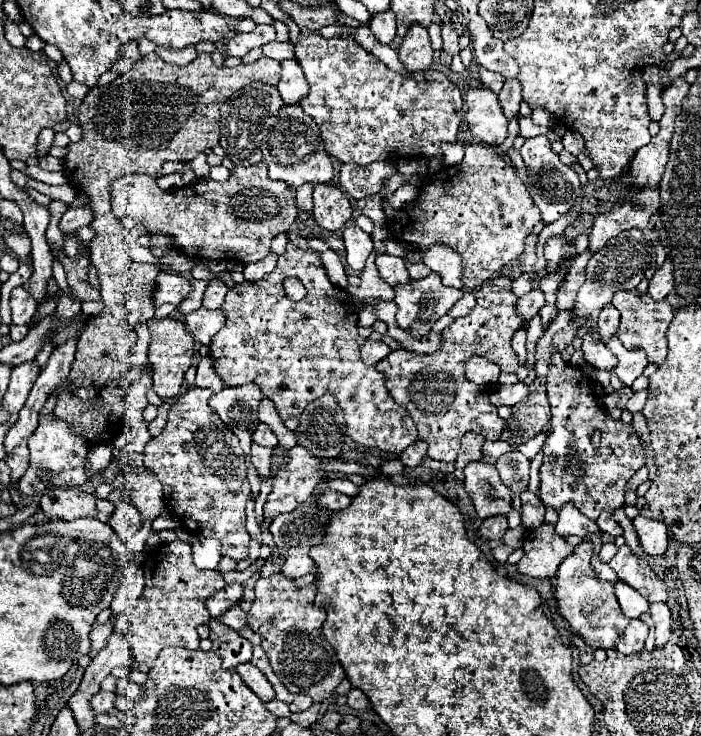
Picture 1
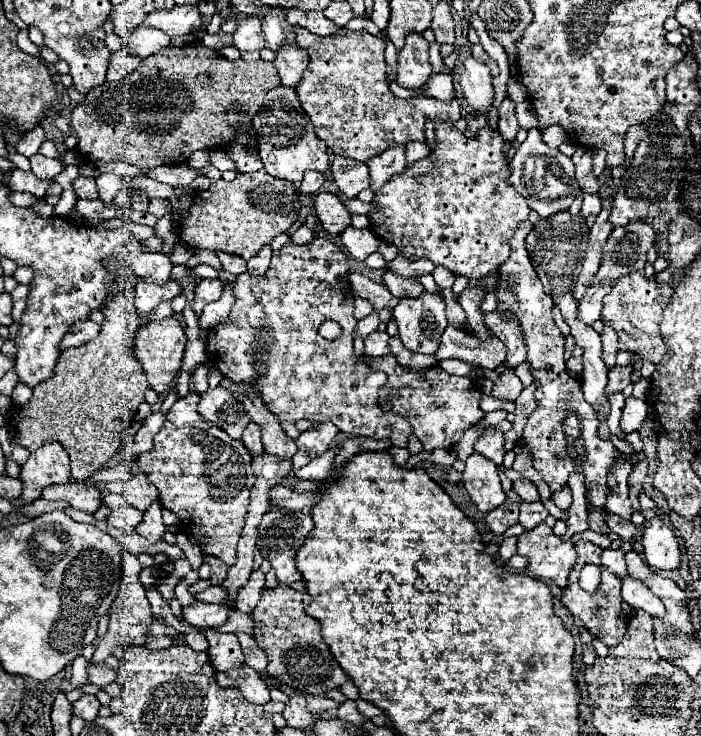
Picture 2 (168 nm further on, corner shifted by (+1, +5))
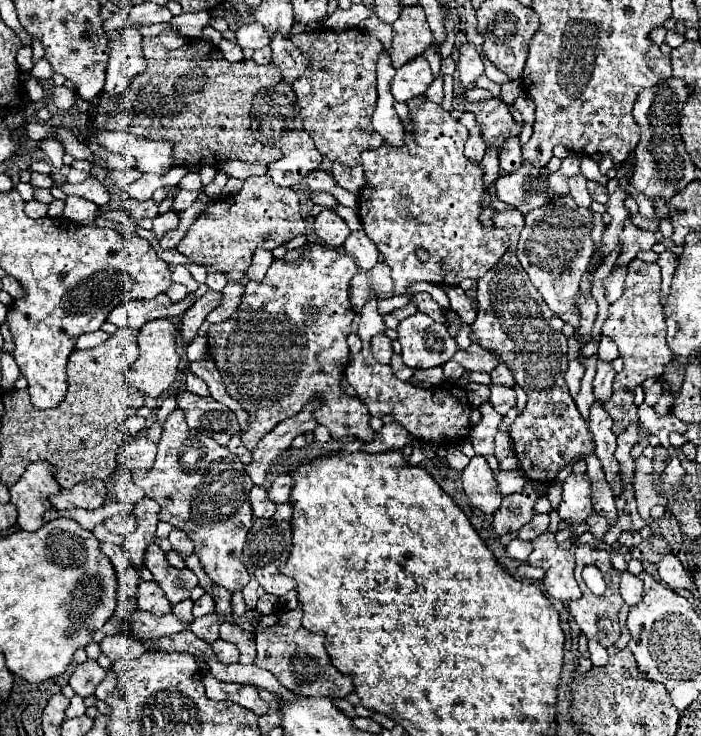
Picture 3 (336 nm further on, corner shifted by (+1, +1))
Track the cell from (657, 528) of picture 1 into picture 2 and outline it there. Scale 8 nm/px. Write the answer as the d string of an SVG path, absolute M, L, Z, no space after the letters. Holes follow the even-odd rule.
M654 517L642 525L642 545L650 567L676 569L680 565L680 547L672 529Z

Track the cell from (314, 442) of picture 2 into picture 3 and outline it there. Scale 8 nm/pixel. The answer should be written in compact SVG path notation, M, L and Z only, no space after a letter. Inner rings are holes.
M288 473L278 475L278 477L274 479L274 483L272 483L272 487L268 489L268 497L270 497L270 501L274 501L276 505L286 503L288 497L290 497L292 487L294 487L294 479L292 479Z

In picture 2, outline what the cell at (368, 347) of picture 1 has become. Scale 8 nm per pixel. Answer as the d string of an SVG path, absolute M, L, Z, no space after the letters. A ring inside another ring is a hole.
M374 331L372 335L368 335L368 337L364 339L364 353L366 353L368 357L378 357L378 355L386 355L386 353L390 353L388 339L390 339L388 333Z

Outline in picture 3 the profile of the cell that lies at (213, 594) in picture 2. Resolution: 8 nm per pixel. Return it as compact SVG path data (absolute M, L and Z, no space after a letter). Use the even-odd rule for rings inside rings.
M202 595L196 603L194 603L194 609L192 609L192 615L194 617L202 617L202 615L208 615L214 611L214 599L210 595Z

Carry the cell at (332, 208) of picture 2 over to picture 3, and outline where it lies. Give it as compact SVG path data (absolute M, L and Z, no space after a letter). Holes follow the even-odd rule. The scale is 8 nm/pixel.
M324 209L322 213L316 215L314 229L316 229L316 235L330 247L340 247L350 235L346 221L340 219L332 209Z

